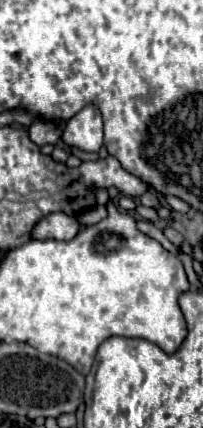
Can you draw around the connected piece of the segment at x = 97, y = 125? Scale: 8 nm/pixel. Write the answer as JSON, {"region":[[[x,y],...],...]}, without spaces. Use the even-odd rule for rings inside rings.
{"region":[[[85,106],[67,122],[61,140],[69,148],[79,148],[83,152],[99,152],[99,148],[103,146],[103,120],[99,110],[95,106]]]}

